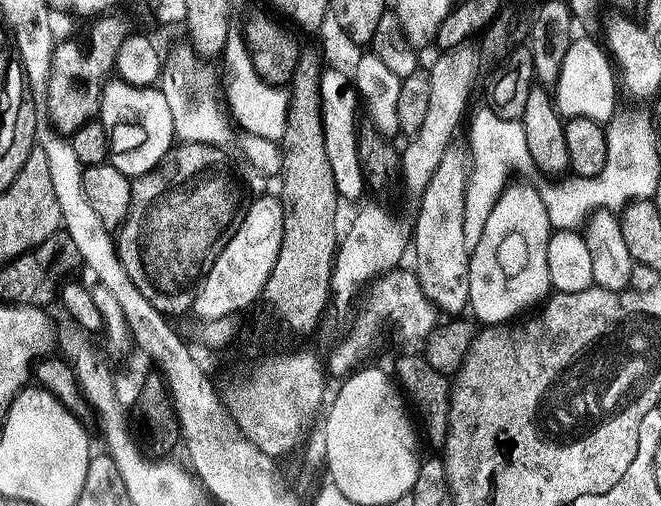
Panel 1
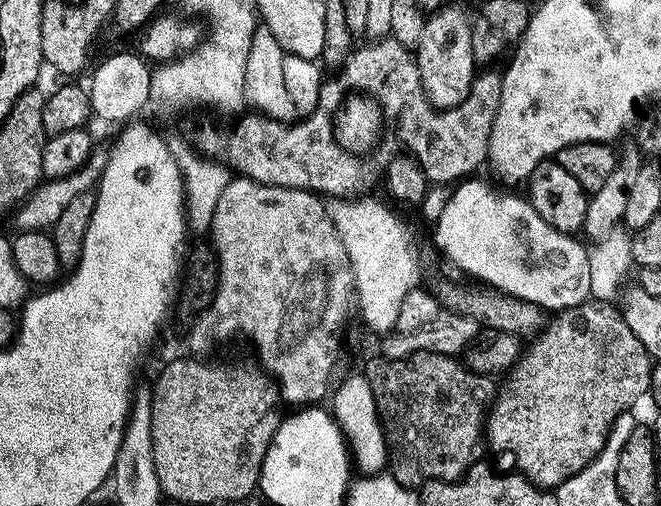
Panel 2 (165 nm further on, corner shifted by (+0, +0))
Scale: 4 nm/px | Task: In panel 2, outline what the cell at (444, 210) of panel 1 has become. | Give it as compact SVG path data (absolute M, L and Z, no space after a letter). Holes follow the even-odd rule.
M451 6L433 11L428 16L426 34L422 34L422 42L415 49L414 55L424 93L428 95L428 101L438 109L456 108L466 102L476 80L478 65L474 58L472 25L470 16L468 20L462 9Z

